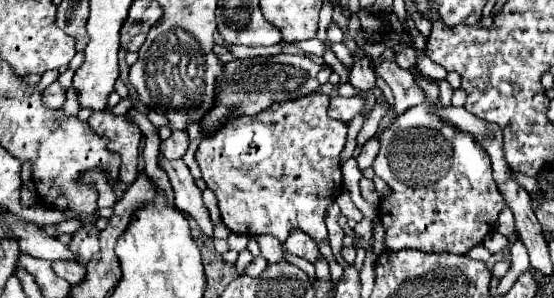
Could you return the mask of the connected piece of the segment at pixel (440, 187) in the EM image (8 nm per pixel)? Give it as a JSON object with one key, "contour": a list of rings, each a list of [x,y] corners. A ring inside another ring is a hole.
{"contour":[[[428,103],[412,107],[382,133],[382,147],[372,169],[390,187],[390,195],[378,205],[378,217],[386,229],[384,245],[392,251],[410,247],[424,253],[446,251],[466,255],[472,247],[480,245],[490,231],[494,231],[498,215],[504,209],[502,197],[498,195],[498,187],[492,179],[492,163],[486,151],[482,151],[480,143],[474,143],[474,137],[462,135],[460,131],[454,131],[450,123],[434,119]]]}

